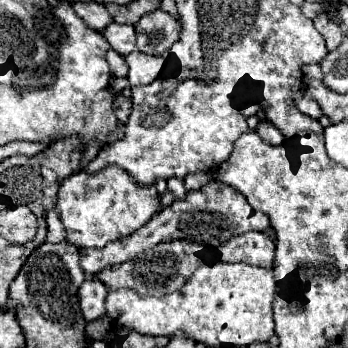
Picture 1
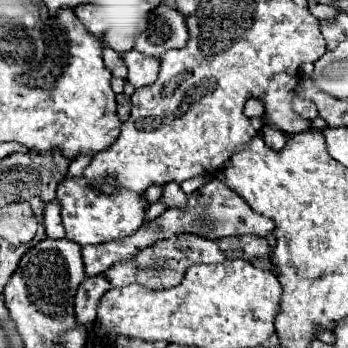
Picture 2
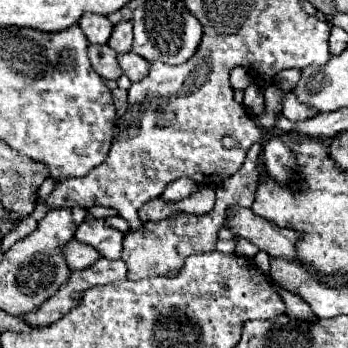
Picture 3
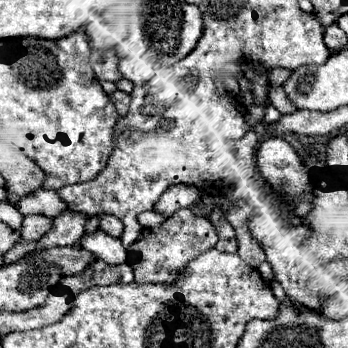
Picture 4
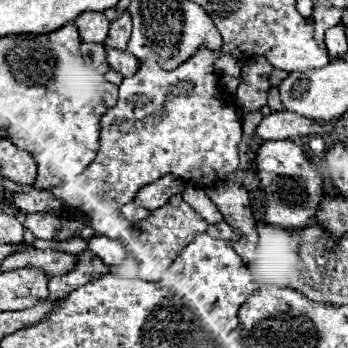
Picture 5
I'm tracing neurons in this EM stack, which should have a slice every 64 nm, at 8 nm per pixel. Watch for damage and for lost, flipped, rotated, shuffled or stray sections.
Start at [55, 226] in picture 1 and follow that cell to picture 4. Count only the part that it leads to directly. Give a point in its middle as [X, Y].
[182, 129]

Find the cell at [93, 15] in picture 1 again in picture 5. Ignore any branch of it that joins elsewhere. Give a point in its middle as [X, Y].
[94, 26]

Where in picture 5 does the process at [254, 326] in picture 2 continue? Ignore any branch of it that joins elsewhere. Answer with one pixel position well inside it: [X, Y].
[189, 328]

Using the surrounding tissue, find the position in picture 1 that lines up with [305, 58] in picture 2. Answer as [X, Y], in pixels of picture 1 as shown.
[305, 58]

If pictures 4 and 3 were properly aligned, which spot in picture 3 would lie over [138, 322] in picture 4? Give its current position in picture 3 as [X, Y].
[134, 318]

